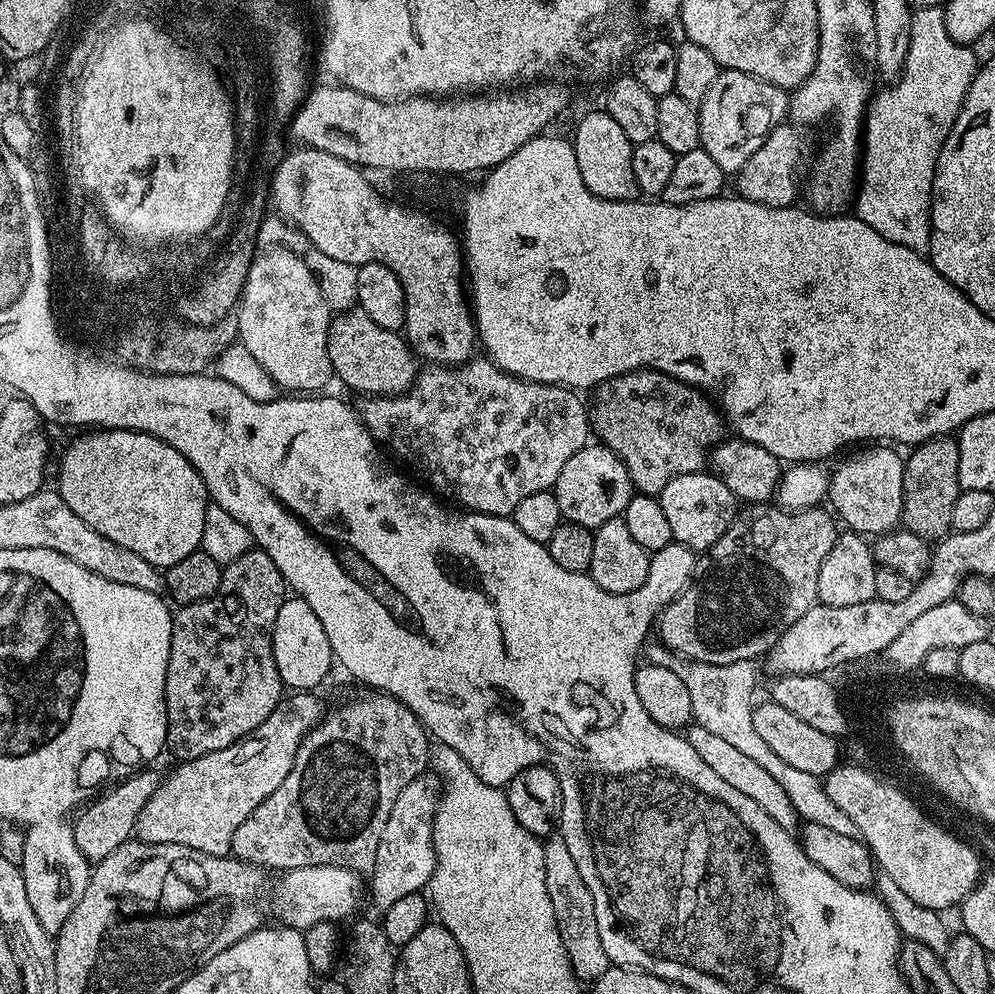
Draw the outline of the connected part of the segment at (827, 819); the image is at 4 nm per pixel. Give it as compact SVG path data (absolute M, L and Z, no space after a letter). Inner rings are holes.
M659 642L649 643L646 648L646 660L650 664L661 664L670 670L674 670L674 674L678 674L678 678L682 678L682 682L686 682L686 690L690 690L690 706L692 707L692 719L697 724L706 726L706 730L711 730L713 734L719 734L725 742L730 742L734 747L746 754L749 758L754 758L754 762L758 762L758 766L763 766L779 783L782 790L786 790L790 800L794 802L796 813L800 815L801 821L817 824L818 826L827 826L829 830L835 830L838 834L850 834L851 836L859 836L860 831L854 822L854 818L850 818L835 802L830 799L830 794L826 794L821 777L814 774L806 774L806 770L797 770L795 766L790 766L790 762L782 762L782 758L778 758L778 754L774 754L770 747L766 746L766 742L762 742L756 730L754 730L754 722L752 721L752 711L754 709L754 701L756 696L756 664L750 660L742 662L730 662L729 664L711 664L710 662L698 662L697 660L685 660L684 657L676 655Z

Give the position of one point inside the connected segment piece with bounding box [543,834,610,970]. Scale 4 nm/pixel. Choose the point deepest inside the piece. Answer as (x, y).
(577, 925)

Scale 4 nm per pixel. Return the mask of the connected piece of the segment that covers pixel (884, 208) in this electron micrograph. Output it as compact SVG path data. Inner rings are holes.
M917 8L912 13L912 29L910 30L910 50L906 54L906 62L902 66L899 76L891 81L889 88L884 88L873 95L866 113L864 122L864 131L862 133L862 177L858 182L858 191L854 197L854 215L859 220L866 222L866 226L870 226L870 230L878 230L878 234L882 234L882 238L886 238L890 242L894 242L898 246L906 246L910 250L923 253L928 246L928 239L932 233L932 187L934 186L934 170L938 162L938 154L942 150L942 146L946 142L946 138L950 134L950 130L954 126L954 122L958 118L958 114L964 105L964 99L968 93L970 82L974 82L976 77L976 69L978 67L978 59L972 53L973 49L966 44L954 42L954 38L950 38L950 34L946 30L946 22L944 21L944 9L939 8Z

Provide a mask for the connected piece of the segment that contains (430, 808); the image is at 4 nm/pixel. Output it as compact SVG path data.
M423 776L403 788L382 830L375 854L374 870L369 873L372 902L379 913L384 913L406 894L423 891L432 879L436 855L433 848L433 816L439 800L438 786Z

